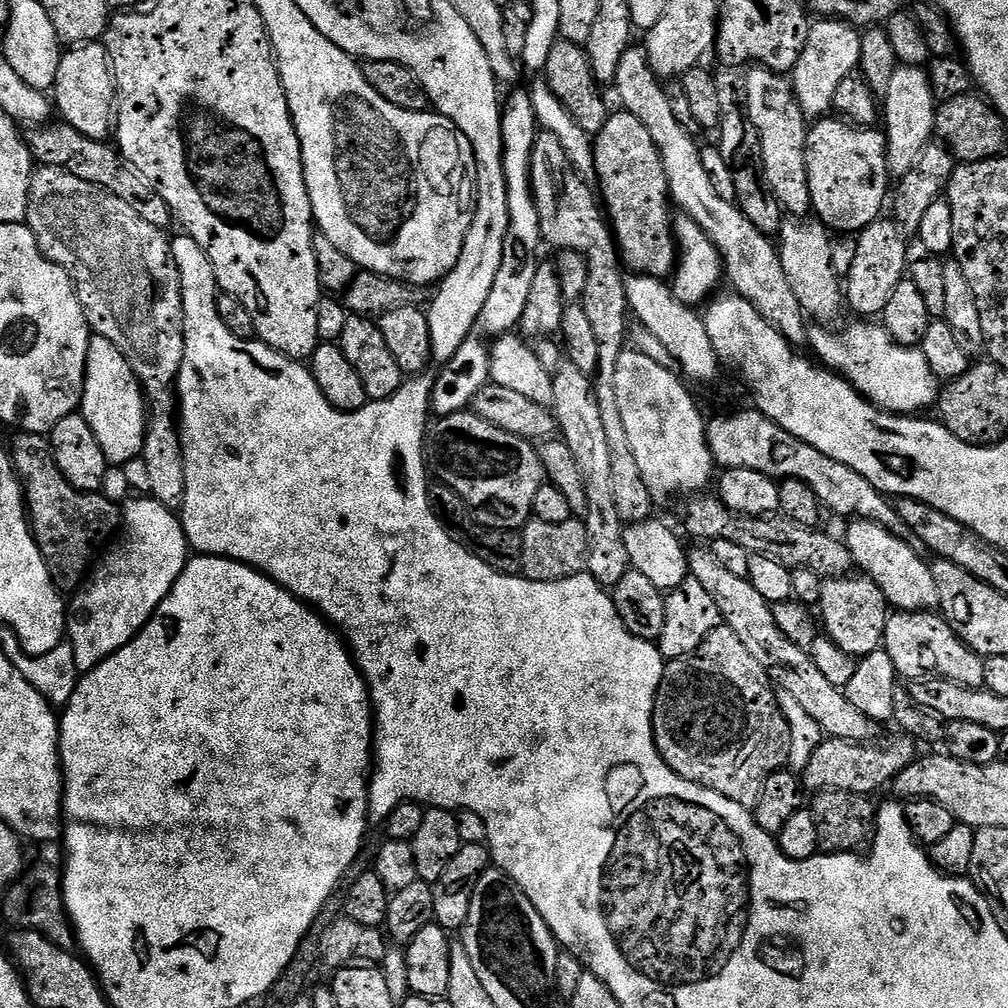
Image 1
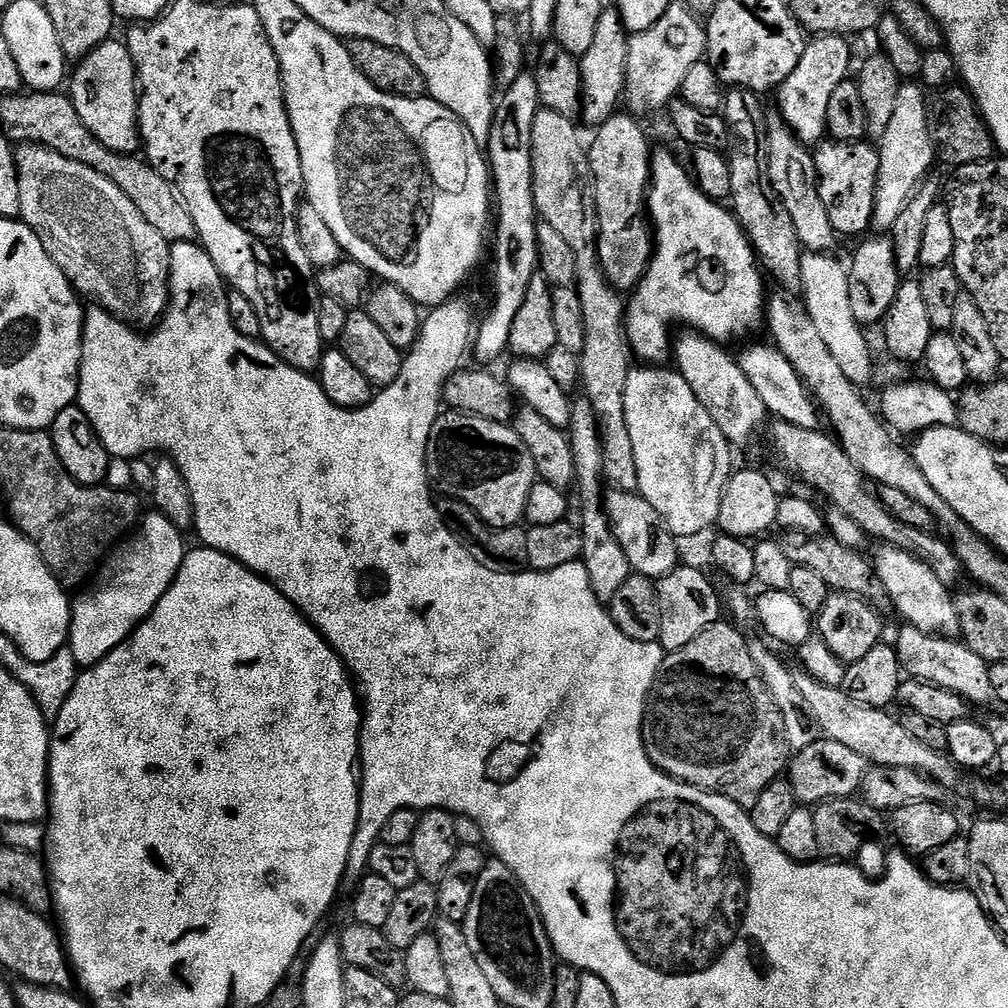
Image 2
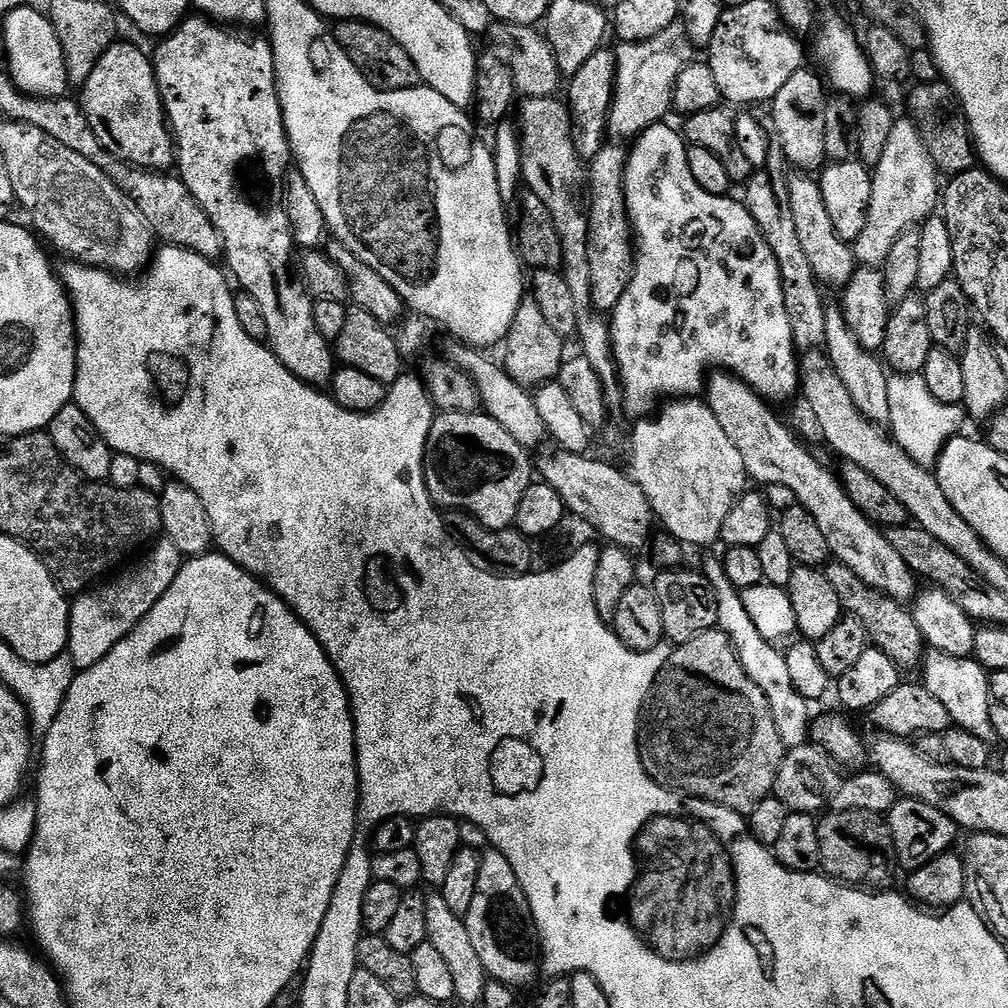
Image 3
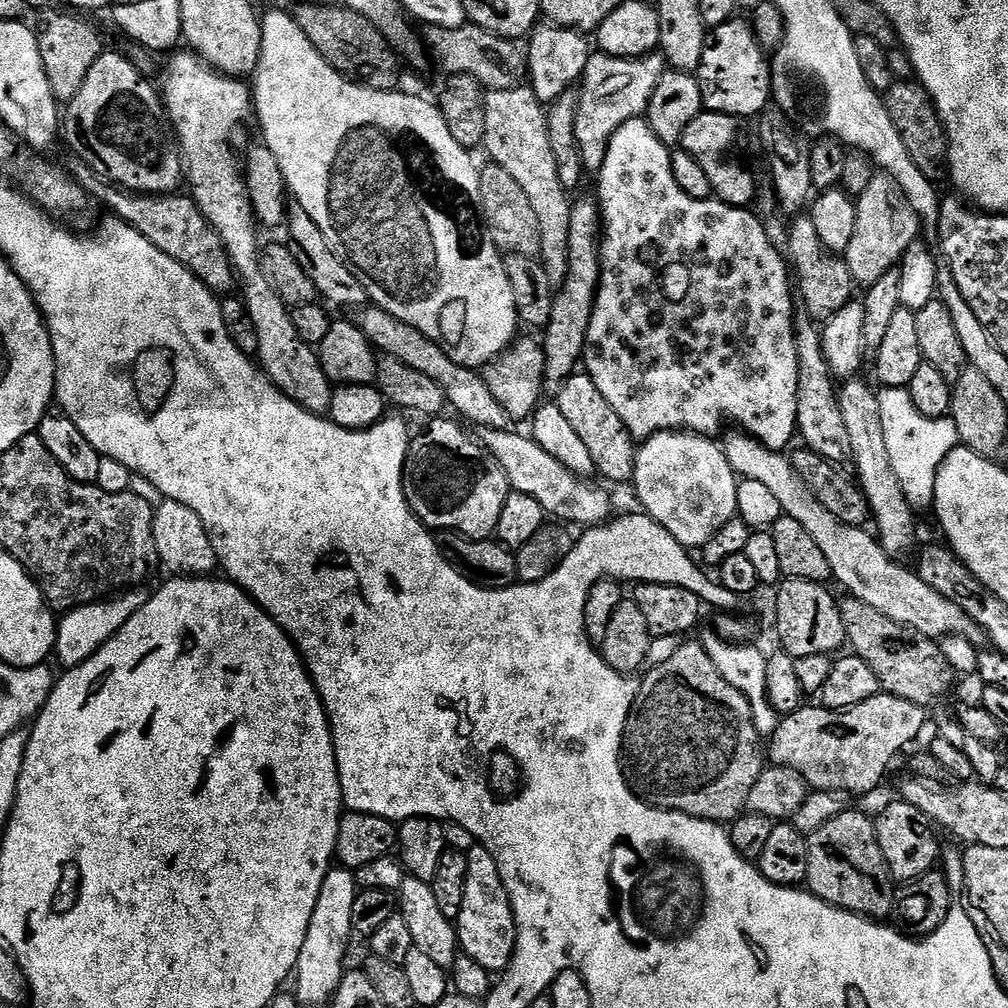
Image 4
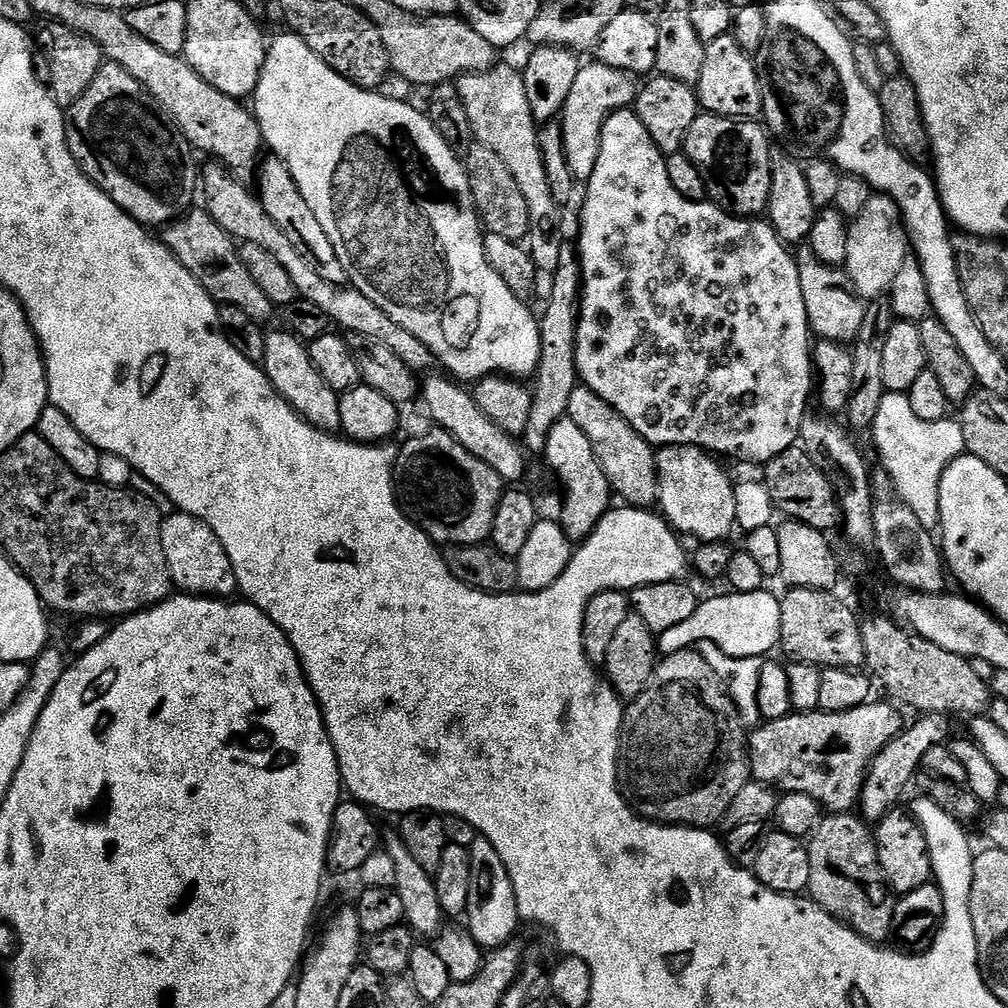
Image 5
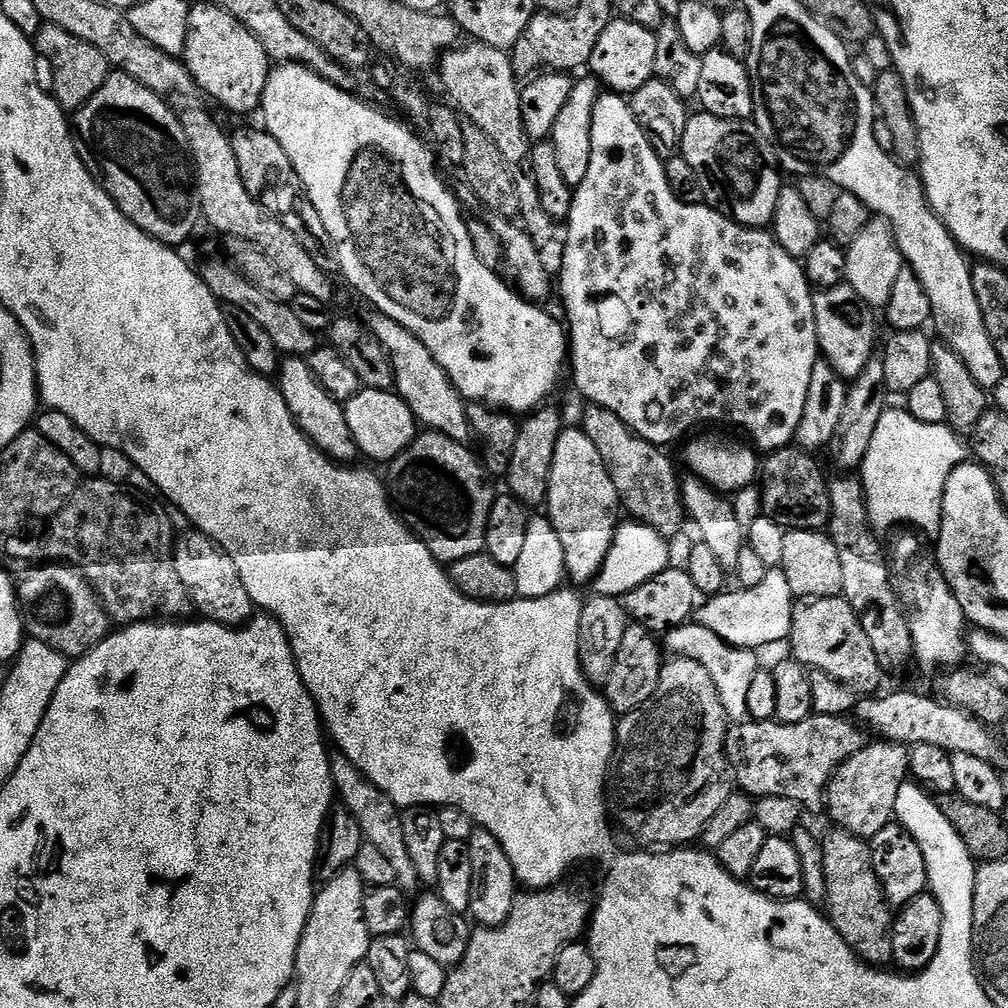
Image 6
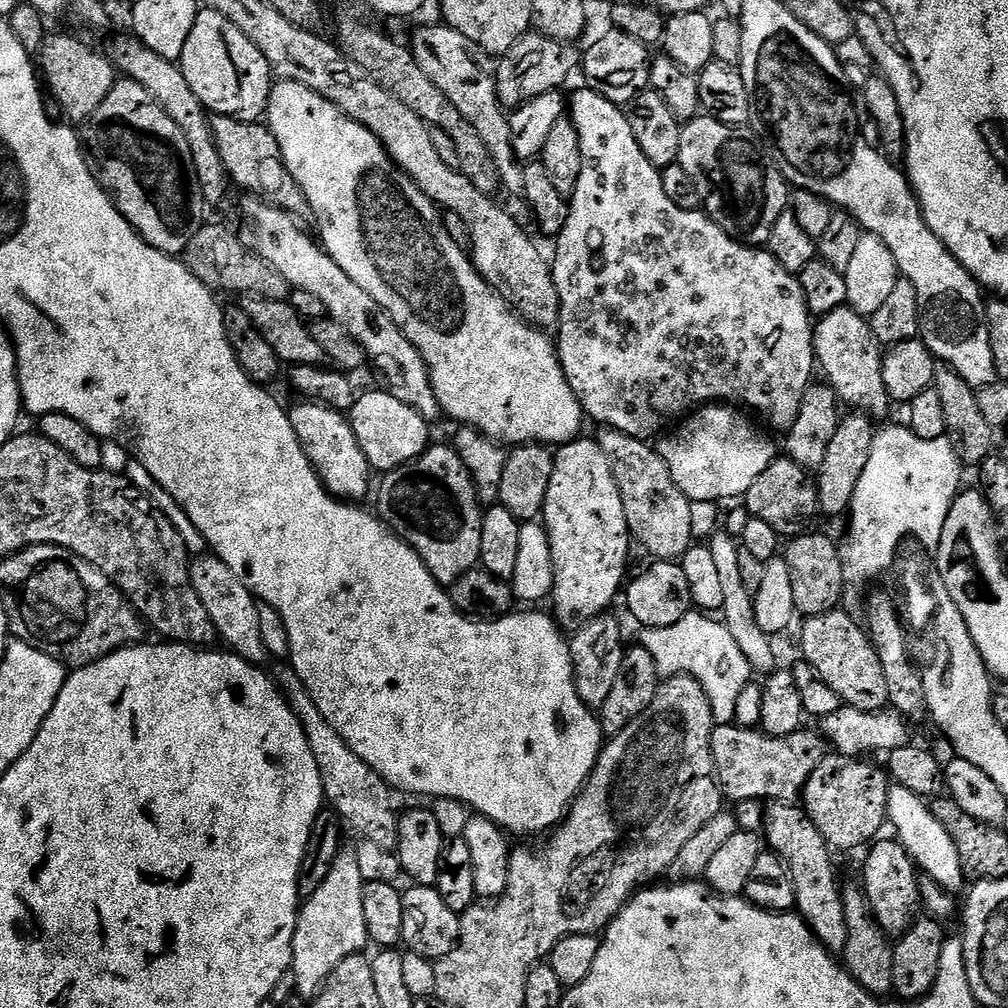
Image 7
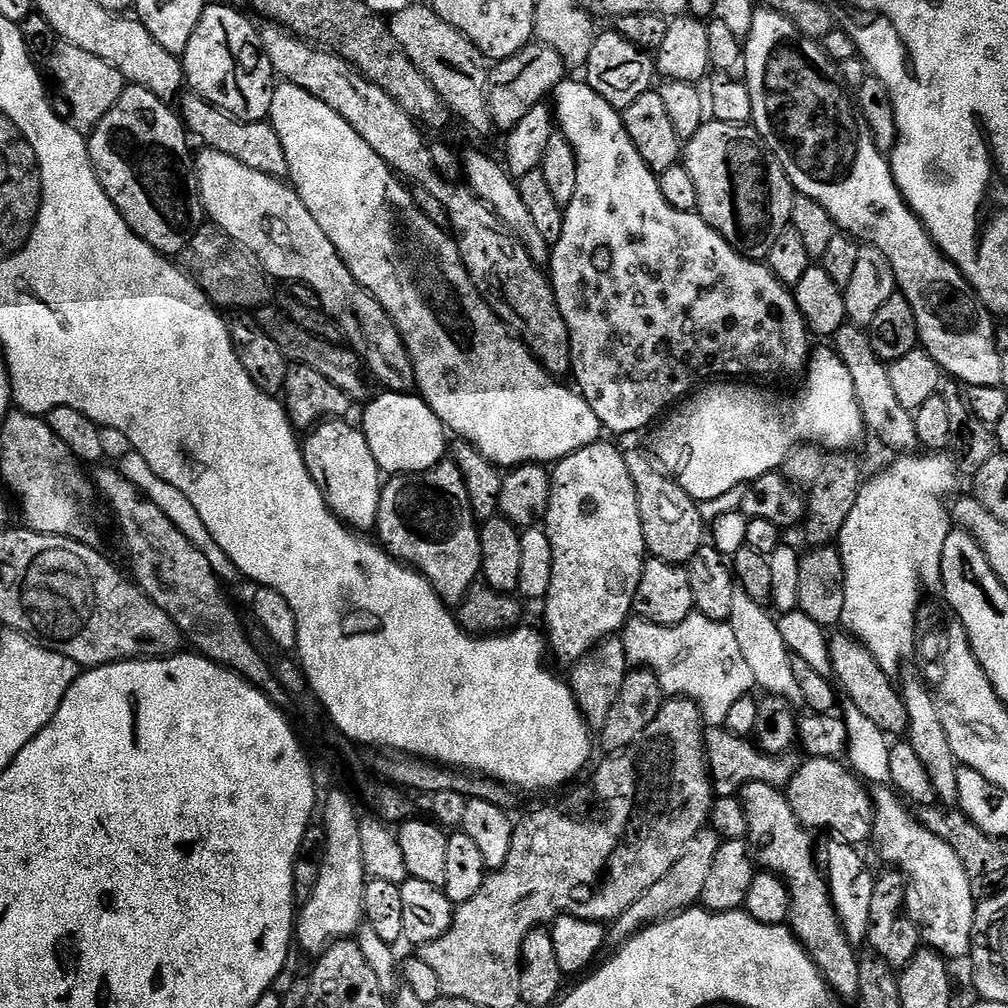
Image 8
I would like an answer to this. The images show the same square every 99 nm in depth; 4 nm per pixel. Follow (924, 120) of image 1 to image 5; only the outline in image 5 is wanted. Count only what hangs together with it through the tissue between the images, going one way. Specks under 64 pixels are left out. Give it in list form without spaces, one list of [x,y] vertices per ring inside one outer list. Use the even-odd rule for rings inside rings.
[[[873,194],[870,202],[848,225],[850,243],[846,249],[846,262],[843,267],[848,277],[854,282],[856,295],[866,302],[875,302],[887,297],[892,290],[894,278],[902,262],[910,255],[908,227],[904,224],[904,216],[900,207],[889,196]]]

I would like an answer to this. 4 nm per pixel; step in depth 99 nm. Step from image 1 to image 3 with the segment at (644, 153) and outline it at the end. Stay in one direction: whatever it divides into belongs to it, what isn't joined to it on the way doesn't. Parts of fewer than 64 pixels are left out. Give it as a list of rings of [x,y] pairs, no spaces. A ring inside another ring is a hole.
[[[608,142],[590,162],[586,176],[590,181],[590,207],[588,210],[588,261],[592,304],[601,314],[611,313],[618,306],[626,286],[630,286],[636,269],[634,233],[628,219],[624,175],[628,165],[629,149],[620,142]]]

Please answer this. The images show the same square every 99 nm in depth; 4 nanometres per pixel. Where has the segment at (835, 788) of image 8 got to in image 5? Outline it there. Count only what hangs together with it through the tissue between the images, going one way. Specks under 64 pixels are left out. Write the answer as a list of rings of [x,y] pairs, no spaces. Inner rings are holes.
[[[929,712],[919,717],[917,724],[909,723],[907,727],[893,738],[876,757],[860,792],[858,812],[865,821],[878,822],[897,807],[904,796],[904,791],[912,784],[916,771],[921,771],[930,746],[948,744],[953,735],[953,717],[943,712]],[[912,724],[912,725],[911,725]],[[949,735],[949,736],[948,736]]]

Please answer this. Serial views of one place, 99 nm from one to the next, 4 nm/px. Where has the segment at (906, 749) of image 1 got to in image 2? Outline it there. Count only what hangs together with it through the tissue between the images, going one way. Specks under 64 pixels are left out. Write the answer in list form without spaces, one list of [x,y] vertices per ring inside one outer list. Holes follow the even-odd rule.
[[[827,738],[815,740],[806,750],[795,753],[786,769],[786,779],[792,785],[797,801],[804,806],[815,806],[827,800],[846,800],[863,789],[870,765],[862,754]]]

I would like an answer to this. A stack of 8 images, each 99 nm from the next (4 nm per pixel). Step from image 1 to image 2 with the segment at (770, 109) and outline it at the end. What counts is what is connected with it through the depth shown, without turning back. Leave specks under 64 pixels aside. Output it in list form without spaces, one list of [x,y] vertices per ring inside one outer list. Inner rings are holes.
[[[772,110],[766,119],[766,175],[780,201],[790,213],[794,230],[798,230],[798,242],[805,252],[833,251],[838,234],[830,226],[830,214],[826,214],[826,205],[818,194],[818,174],[816,157],[809,145],[798,142],[798,138],[788,128],[788,123],[780,116],[779,111]]]

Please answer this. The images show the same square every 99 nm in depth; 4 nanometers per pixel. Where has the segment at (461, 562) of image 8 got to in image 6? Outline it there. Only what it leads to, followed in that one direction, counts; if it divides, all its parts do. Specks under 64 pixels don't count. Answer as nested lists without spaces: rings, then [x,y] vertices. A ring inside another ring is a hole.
[[[424,430],[402,455],[387,465],[386,491],[396,515],[428,547],[432,557],[445,566],[484,552],[490,506],[494,506],[498,495],[497,489],[492,489],[493,477],[489,476],[481,457],[470,449],[468,444],[460,444],[446,434]]]

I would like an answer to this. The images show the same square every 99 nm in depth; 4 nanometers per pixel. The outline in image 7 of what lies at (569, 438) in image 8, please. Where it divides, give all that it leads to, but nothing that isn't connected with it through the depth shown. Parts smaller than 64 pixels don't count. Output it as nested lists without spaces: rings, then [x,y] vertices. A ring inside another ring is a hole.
[[[280,80],[273,87],[272,96],[268,99],[266,123],[278,138],[290,174],[304,191],[311,215],[316,215],[316,224],[320,227],[320,232],[318,231],[319,243],[323,244],[324,249],[332,255],[334,262],[338,262],[338,266],[342,266],[342,270],[346,270],[346,274],[350,274],[350,278],[354,278],[354,282],[358,282],[358,286],[362,286],[362,290],[366,290],[366,294],[370,294],[370,298],[374,298],[374,302],[378,302],[392,315],[392,321],[404,331],[408,341],[420,351],[428,367],[430,382],[434,386],[441,413],[445,417],[447,415],[453,416],[460,424],[474,426],[485,432],[487,436],[495,436],[497,440],[508,446],[535,443],[559,446],[577,439],[581,435],[580,427],[583,426],[584,420],[586,421],[586,413],[562,370],[558,348],[553,337],[551,340],[548,337],[551,335],[547,331],[541,330],[537,325],[525,320],[519,312],[513,309],[512,305],[505,302],[500,294],[484,281],[484,277],[480,275],[480,271],[472,263],[471,255],[457,242],[454,242],[451,234],[444,228],[441,209],[416,185],[415,180],[409,178],[392,161],[383,142],[369,128],[362,126],[357,120],[350,119],[341,108],[336,108],[326,98],[322,98],[317,92],[307,88],[305,84],[295,84],[292,80]]]

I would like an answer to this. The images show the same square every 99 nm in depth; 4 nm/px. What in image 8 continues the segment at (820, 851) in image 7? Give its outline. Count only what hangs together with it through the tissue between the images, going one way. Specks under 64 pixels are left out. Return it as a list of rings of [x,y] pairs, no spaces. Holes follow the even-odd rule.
[[[750,782],[745,788],[741,788],[739,793],[740,802],[746,810],[746,822],[748,823],[747,843],[754,857],[757,869],[772,872],[776,876],[784,877],[786,886],[790,890],[790,914],[788,924],[792,933],[796,935],[801,946],[808,951],[808,957],[818,966],[818,970],[824,975],[825,982],[829,988],[836,993],[841,1001],[855,1001],[860,995],[858,990],[858,966],[861,957],[856,956],[857,945],[850,942],[846,930],[836,913],[836,907],[832,901],[832,895],[828,889],[828,882],[823,871],[816,869],[816,864],[812,861],[812,840],[809,829],[804,828],[798,822],[794,810],[790,810],[790,802],[787,795],[781,789],[770,786],[766,782]]]

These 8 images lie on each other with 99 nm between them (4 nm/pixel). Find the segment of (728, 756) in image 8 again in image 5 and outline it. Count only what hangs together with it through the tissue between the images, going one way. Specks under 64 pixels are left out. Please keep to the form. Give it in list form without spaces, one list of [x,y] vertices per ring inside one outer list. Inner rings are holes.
[[[869,702],[845,712],[798,712],[786,718],[761,723],[751,729],[748,738],[748,762],[752,765],[752,776],[759,783],[770,784],[781,793],[797,792],[810,794],[819,801],[825,813],[851,813],[860,803],[860,792],[865,779],[880,752],[905,727],[906,720],[891,703]]]

